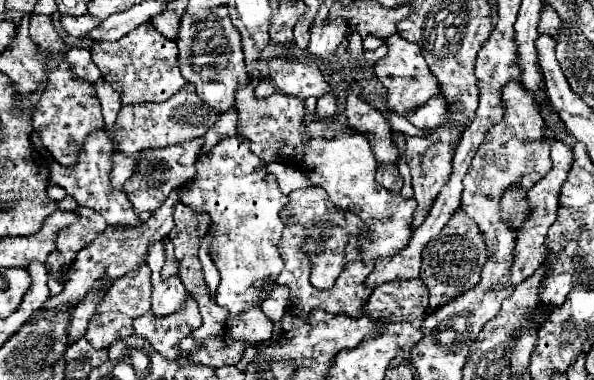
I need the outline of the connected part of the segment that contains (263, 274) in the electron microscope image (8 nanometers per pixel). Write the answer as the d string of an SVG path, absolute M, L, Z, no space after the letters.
M222 138L210 152L200 154L196 176L186 184L186 190L182 190L182 202L210 216L208 252L220 272L216 304L228 308L230 316L242 316L246 308L258 308L264 302L266 290L254 284L258 280L274 284L284 268L276 244L284 228L280 210L288 202L288 196L278 190L264 162L250 152L246 138Z

